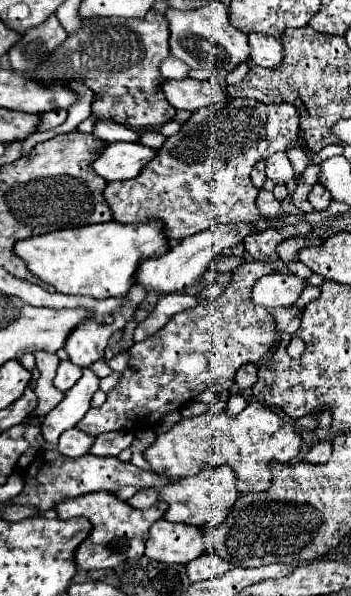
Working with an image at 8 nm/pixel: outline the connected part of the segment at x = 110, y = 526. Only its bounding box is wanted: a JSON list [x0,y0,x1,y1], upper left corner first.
[55,492,167,570]

